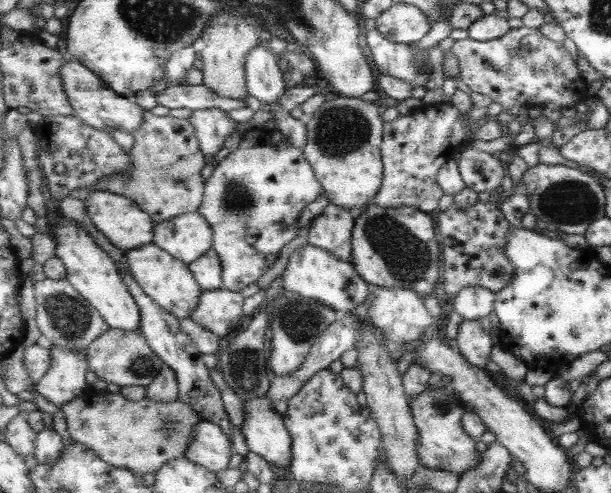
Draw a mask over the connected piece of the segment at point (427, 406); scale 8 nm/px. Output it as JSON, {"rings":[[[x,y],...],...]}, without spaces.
{"rings":[[[429,385],[427,391],[411,399],[412,408],[418,427],[420,427],[420,456],[423,465],[427,468],[452,471],[463,476],[466,472],[476,469],[484,461],[484,453],[478,449],[479,438],[474,438],[464,429],[464,415],[467,408],[459,393],[448,393],[443,386],[432,389]]]}

